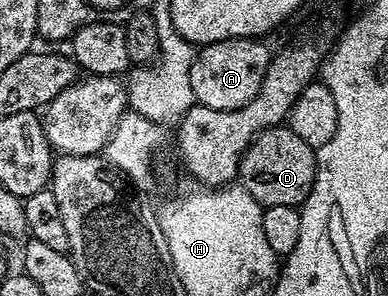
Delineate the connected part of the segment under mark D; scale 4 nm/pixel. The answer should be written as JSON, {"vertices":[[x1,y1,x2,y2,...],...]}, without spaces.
{"vertices":[[286,124,269,126,256,135,246,153,240,158,239,185,263,207,299,207,303,205,313,186,316,175,315,151,315,147,295,135]]}

